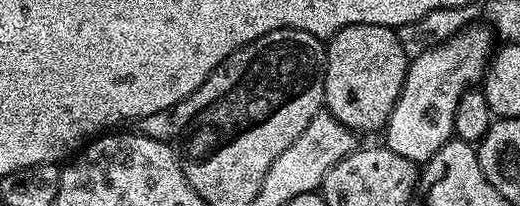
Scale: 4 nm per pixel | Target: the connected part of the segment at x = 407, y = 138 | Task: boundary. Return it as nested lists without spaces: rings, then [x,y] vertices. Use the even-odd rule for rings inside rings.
[[[468,25],[447,42],[410,59],[403,90],[385,127],[387,149],[397,152],[397,156],[405,156],[405,160],[422,164],[451,141],[455,132],[457,100],[482,79],[487,63],[491,61],[492,31],[483,26]]]

